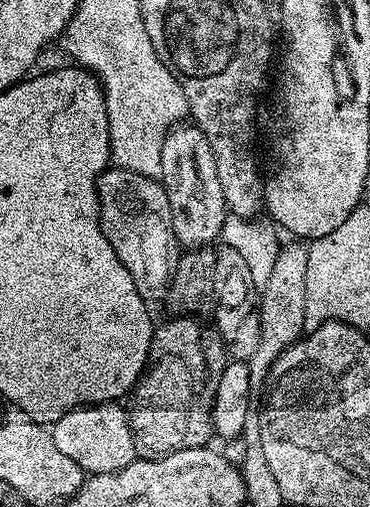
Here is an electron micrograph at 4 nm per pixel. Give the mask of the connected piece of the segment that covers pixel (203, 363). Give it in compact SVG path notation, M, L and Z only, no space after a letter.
M175 315L170 319L167 324L153 329L146 367L129 397L128 417L139 460L156 460L180 450L200 447L212 436L214 396L228 363L223 333L217 327L201 324L202 320L193 315Z

